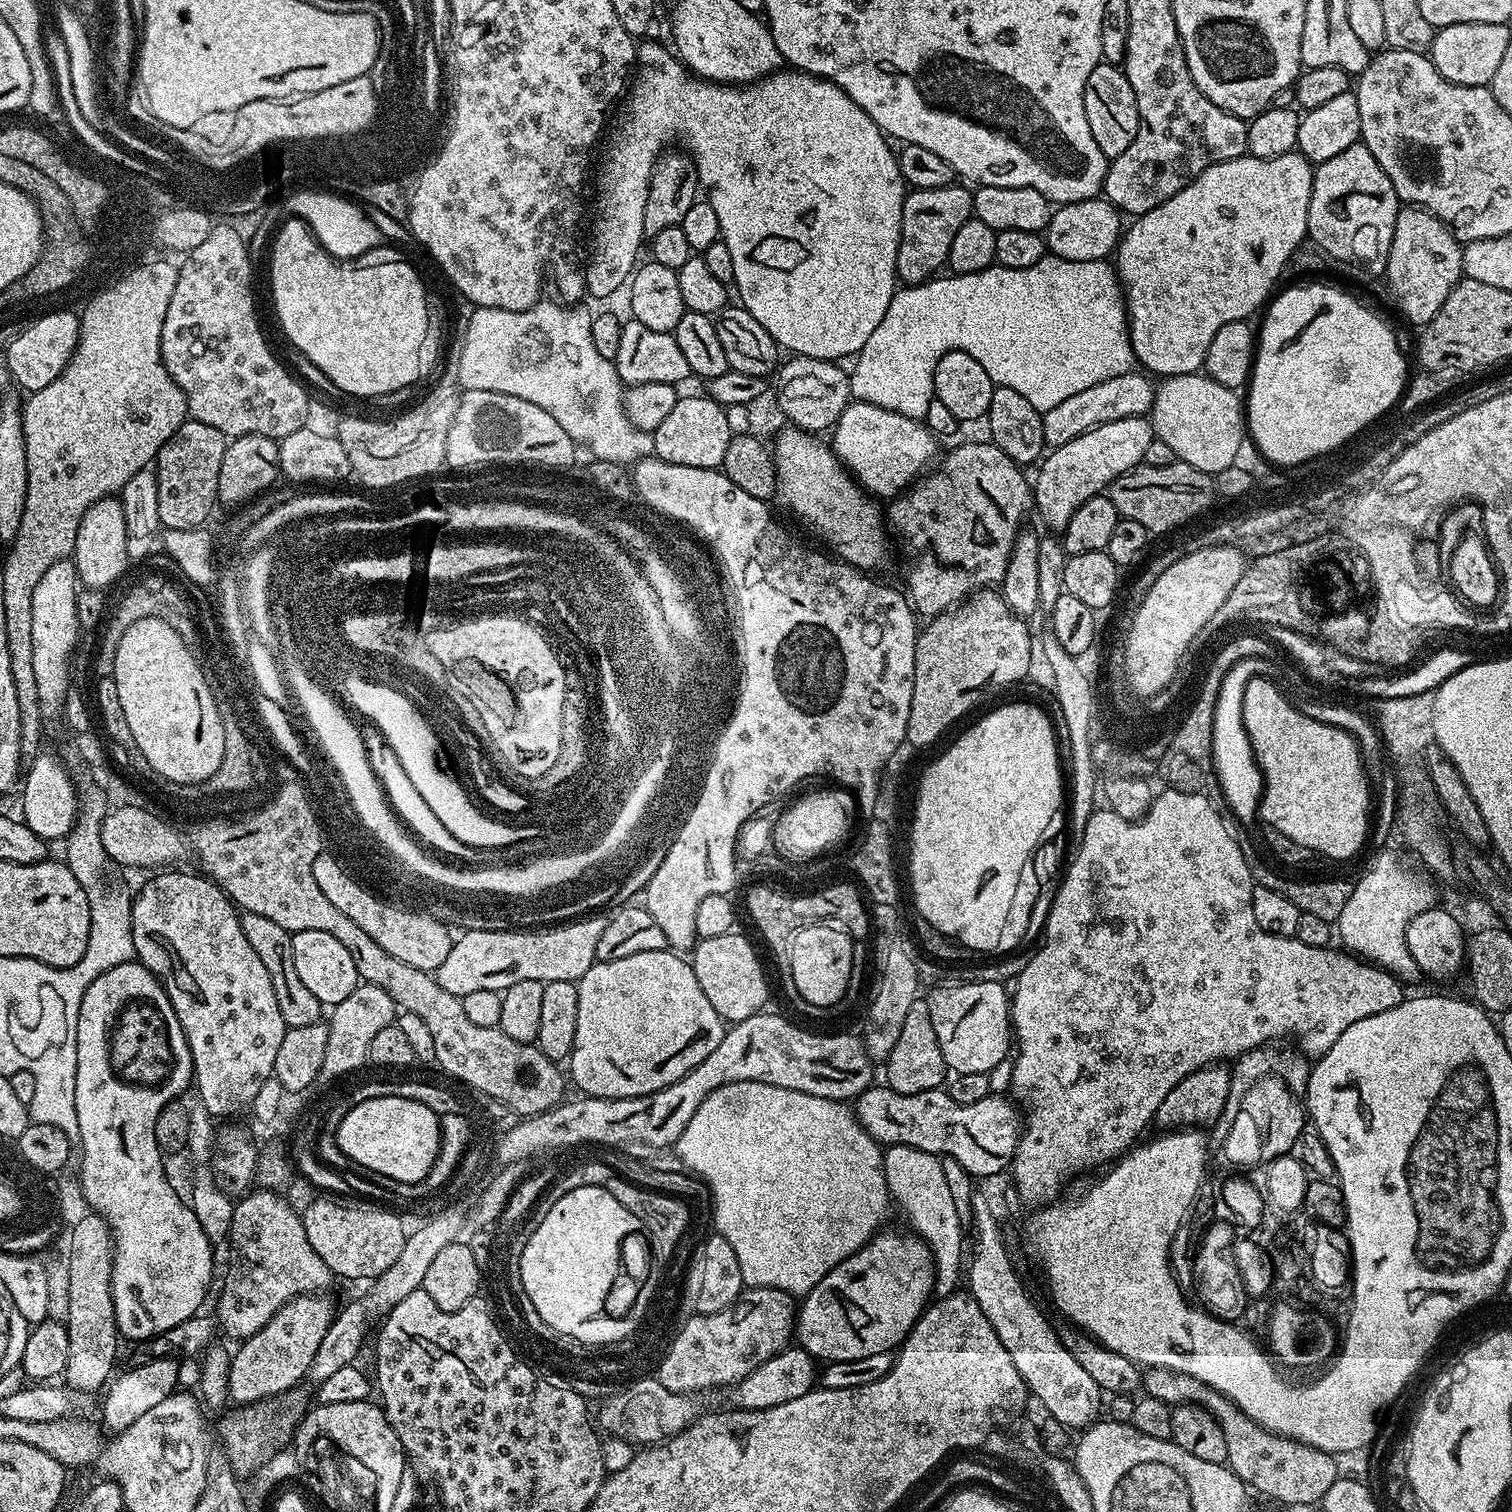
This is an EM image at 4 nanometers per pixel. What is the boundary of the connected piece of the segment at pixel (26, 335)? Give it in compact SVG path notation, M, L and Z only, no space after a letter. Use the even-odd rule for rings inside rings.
M75 311L48 312L38 317L33 324L25 323L17 336L8 343L4 353L17 386L25 388L28 394L42 390L42 386L50 386L50 382L54 382L54 378L58 378L60 371L70 362L79 337L80 318Z

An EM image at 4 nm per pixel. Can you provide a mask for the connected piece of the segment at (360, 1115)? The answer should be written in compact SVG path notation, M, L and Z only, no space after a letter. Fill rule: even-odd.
M380 1095L378 1098L369 1100L357 1100L345 1111L345 1118L336 1131L337 1146L347 1154L352 1164L361 1164L378 1174L389 1175L398 1182L406 1184L417 1184L424 1180L426 1174L434 1166L434 1158L438 1158L440 1149L440 1122L441 1117L437 1116L430 1106L422 1106L422 1102L414 1102L410 1098L401 1096Z

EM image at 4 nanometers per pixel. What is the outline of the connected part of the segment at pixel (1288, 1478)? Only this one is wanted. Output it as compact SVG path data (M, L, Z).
M1149 1368L1143 1373L1143 1391L1170 1406L1177 1404L1197 1404L1206 1409L1222 1426L1226 1437L1227 1467L1243 1483L1283 1504L1285 1507L1321 1503L1330 1486L1340 1478L1337 1460L1331 1453L1318 1450L1308 1444L1298 1443L1275 1432L1266 1431L1260 1424L1253 1422L1224 1392L1206 1386L1190 1374L1171 1372L1169 1368Z

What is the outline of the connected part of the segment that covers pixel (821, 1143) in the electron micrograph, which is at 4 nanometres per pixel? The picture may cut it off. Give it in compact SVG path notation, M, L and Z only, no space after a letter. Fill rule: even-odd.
M734 1082L726 1086L718 1086L694 1110L694 1118L686 1122L686 1130L676 1140L674 1151L680 1155L680 1160L689 1173L695 1174L703 1180L707 1191L712 1192L712 1220L716 1223L715 1231L734 1249L738 1257L738 1267L742 1269L742 1278L748 1288L777 1288L787 1292L793 1298L807 1296L834 1266L846 1262L862 1246L872 1241L872 1237L881 1231L884 1215L888 1212L890 1197L886 1178L884 1177L884 1154L881 1145L877 1144L870 1134L856 1119L853 1109L847 1103L830 1098L818 1098L814 1094L802 1094L798 1090L786 1090L782 1086L770 1086L766 1082Z

